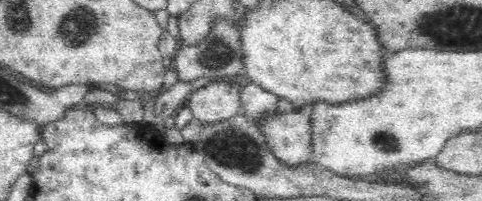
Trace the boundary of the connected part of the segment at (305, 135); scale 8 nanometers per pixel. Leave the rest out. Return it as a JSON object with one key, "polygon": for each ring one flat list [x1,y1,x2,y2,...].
{"polygon":[[299,110,280,112,259,122,267,146,286,167,302,167,312,162,311,117]]}

